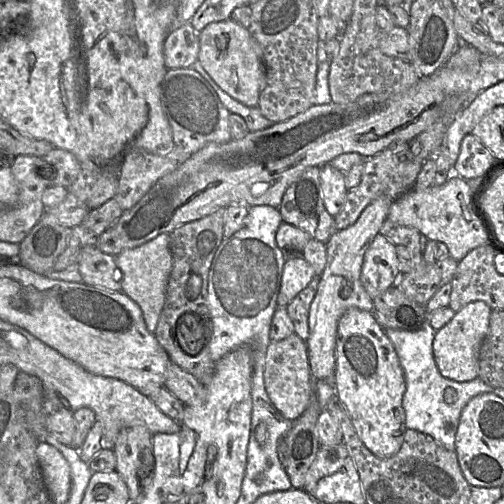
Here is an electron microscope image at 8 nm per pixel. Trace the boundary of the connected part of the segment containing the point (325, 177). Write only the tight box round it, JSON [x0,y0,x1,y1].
[320,163,347,217]

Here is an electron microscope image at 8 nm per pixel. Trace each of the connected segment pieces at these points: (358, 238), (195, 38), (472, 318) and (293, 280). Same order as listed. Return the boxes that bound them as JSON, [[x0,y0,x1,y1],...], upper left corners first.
[[306,196,393,383],[164,22,199,69],[433,301,492,382],[277,254,314,307]]

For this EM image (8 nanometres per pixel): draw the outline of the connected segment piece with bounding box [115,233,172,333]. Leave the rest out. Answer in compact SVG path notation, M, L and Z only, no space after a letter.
M161 233L152 240L115 256L116 266L121 272L121 291L140 307L147 329L155 333L166 299L169 274L172 269L169 233Z

